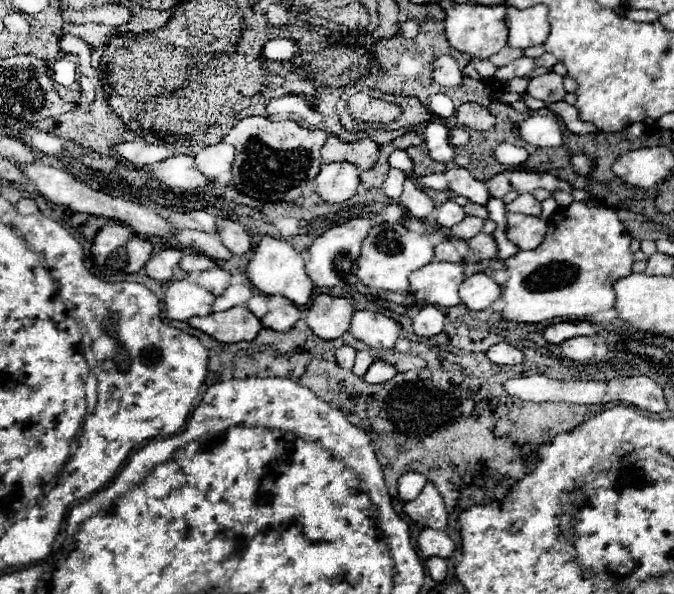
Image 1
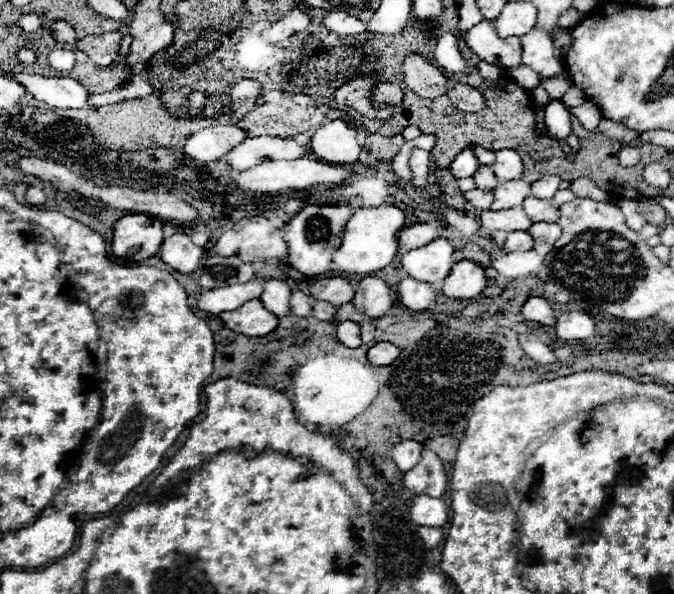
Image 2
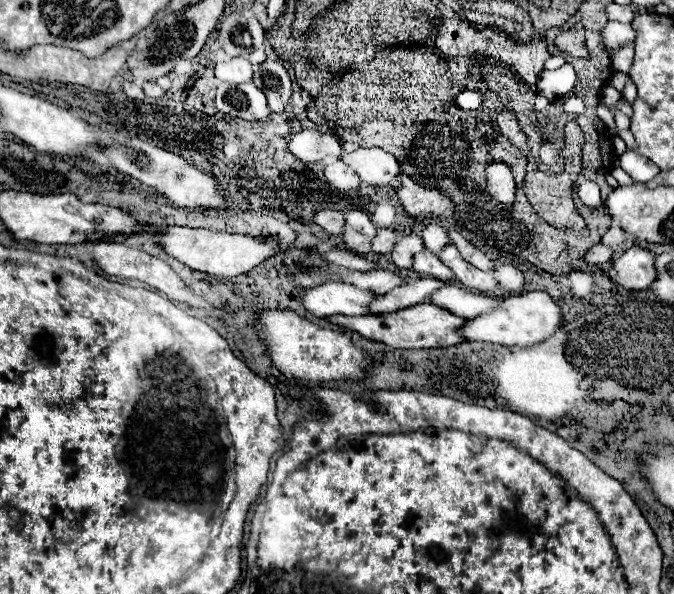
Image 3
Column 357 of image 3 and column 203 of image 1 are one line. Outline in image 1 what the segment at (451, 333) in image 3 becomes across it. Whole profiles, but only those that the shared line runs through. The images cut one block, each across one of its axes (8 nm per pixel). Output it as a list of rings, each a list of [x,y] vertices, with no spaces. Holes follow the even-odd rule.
[[[244,306],[212,312],[210,316],[194,316],[186,322],[220,342],[250,342],[262,330],[262,322]]]

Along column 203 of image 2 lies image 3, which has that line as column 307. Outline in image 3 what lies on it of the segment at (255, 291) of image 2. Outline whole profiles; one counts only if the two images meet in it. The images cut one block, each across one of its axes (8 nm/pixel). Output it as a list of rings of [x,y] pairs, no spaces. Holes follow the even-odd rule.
[[[326,282],[314,288],[308,288],[304,296],[304,308],[318,316],[366,316],[370,300],[374,300],[374,292],[360,290],[354,284],[344,282]]]

